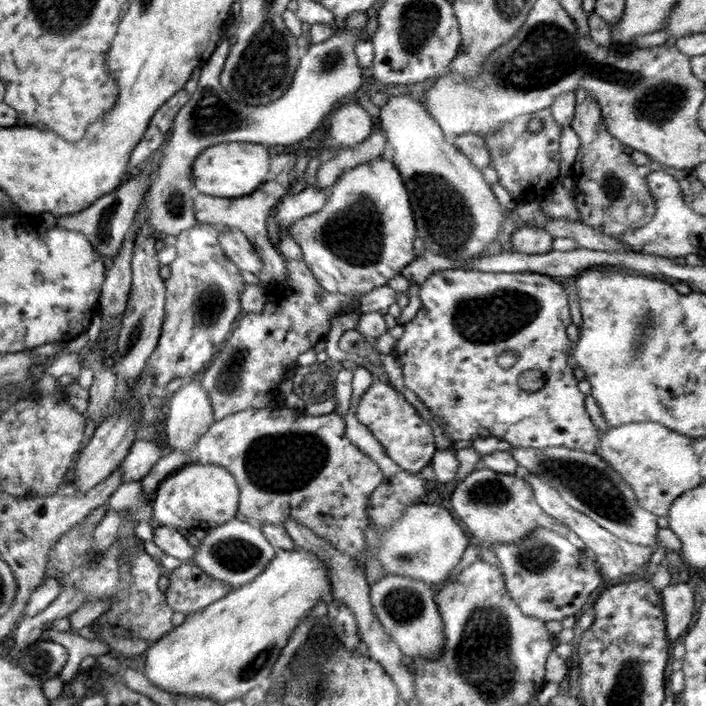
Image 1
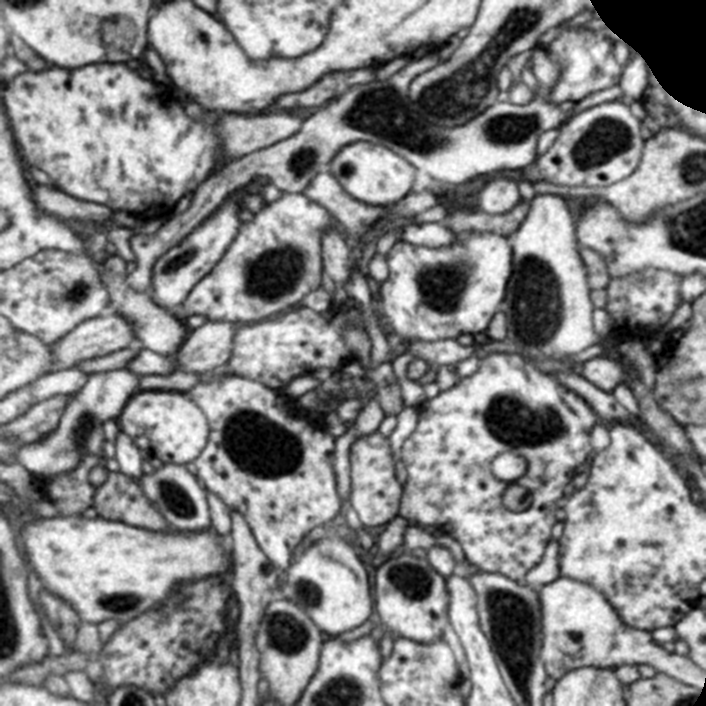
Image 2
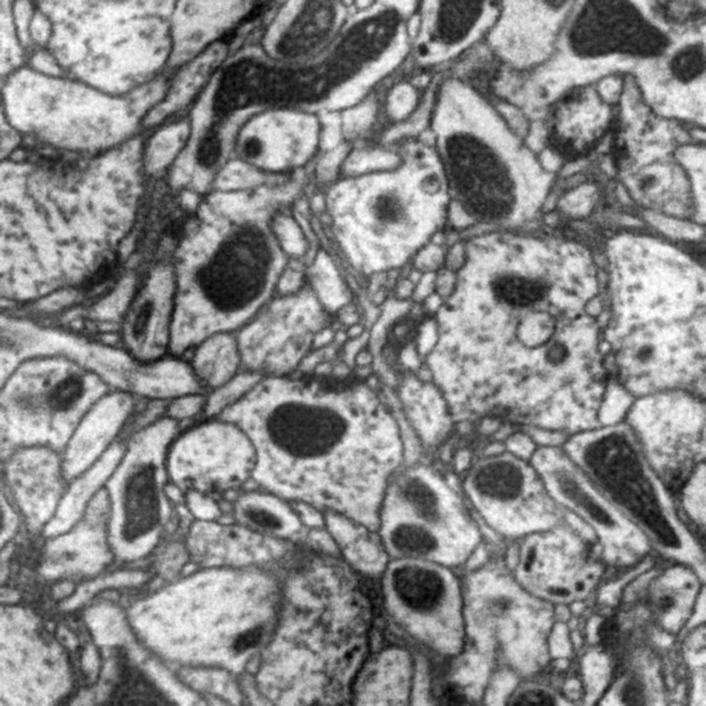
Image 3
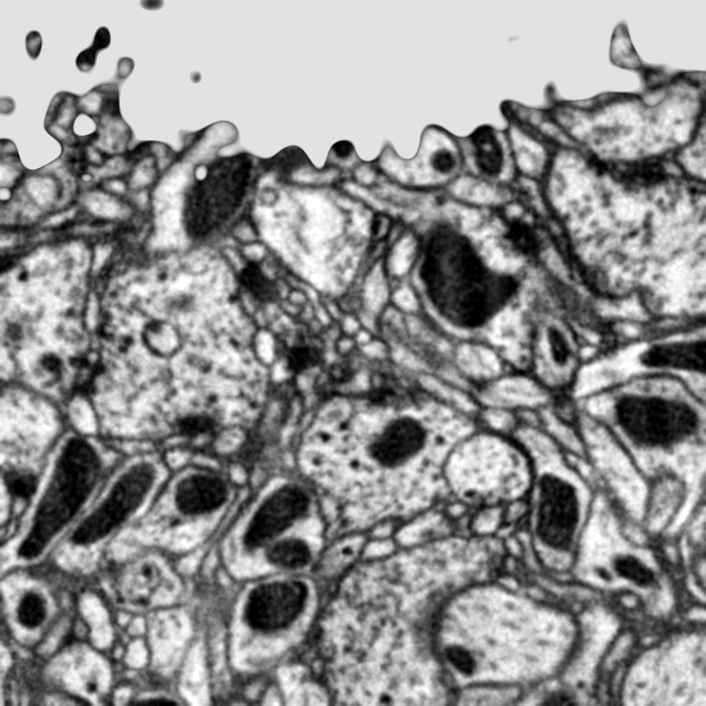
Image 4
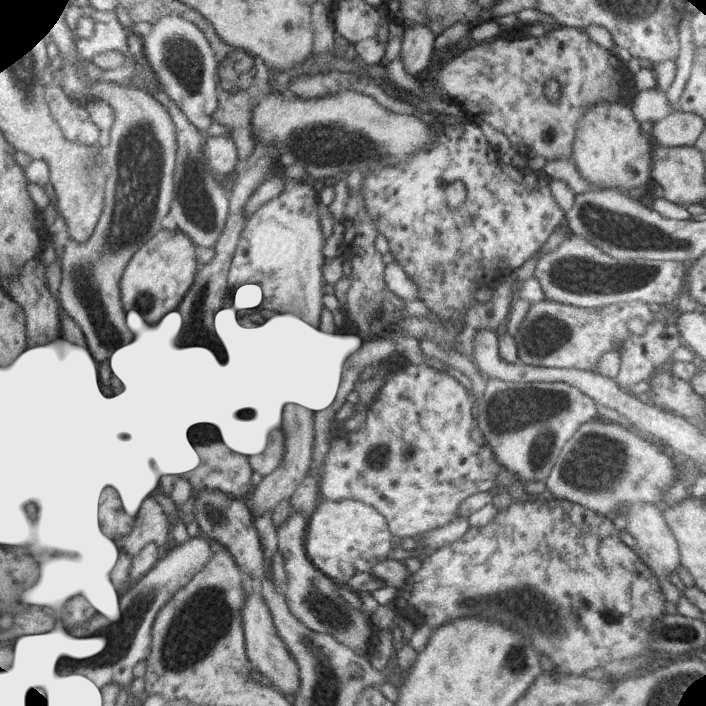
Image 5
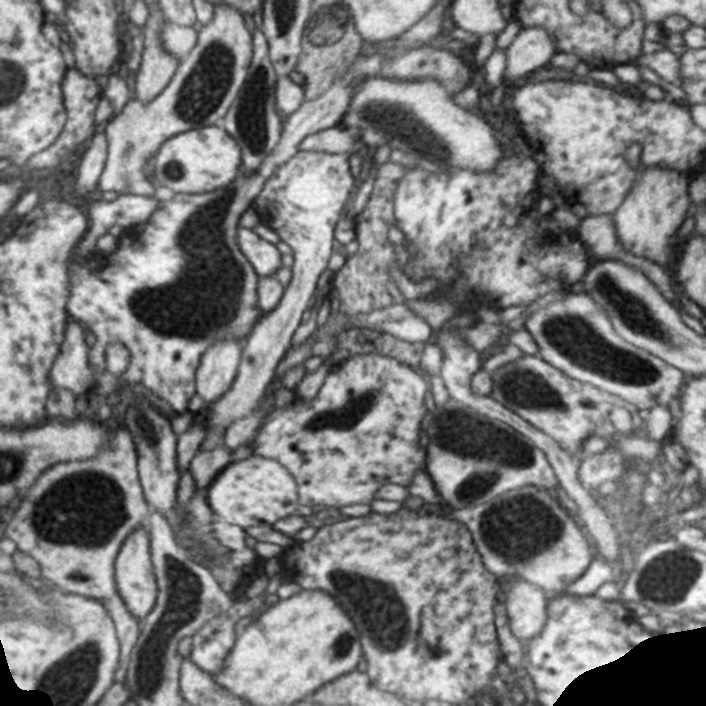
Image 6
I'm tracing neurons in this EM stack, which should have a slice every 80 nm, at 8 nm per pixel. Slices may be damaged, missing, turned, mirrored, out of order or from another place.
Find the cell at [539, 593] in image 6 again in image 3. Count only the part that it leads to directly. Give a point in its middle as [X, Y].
[381, 689]

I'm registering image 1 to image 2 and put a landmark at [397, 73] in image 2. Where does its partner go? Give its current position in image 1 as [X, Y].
[201, 76]

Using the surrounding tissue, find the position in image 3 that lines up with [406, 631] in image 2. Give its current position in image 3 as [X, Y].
[523, 524]

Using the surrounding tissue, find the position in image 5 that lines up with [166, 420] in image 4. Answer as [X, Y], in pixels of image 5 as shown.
[510, 255]

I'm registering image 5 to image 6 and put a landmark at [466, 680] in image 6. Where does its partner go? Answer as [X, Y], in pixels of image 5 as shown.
[653, 626]

